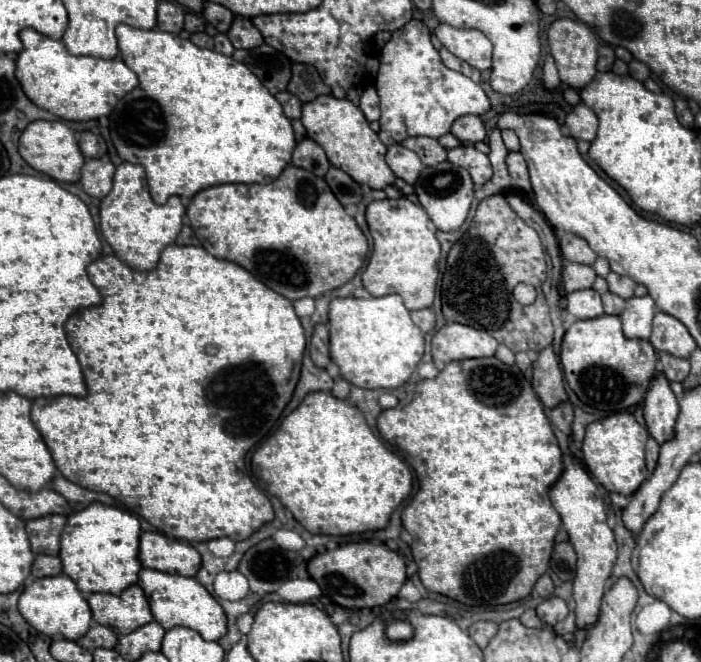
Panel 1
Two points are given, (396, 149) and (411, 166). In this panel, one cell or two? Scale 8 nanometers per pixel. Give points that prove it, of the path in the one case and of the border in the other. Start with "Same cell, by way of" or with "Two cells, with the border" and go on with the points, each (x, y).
Same cell, by way of (390, 158)

